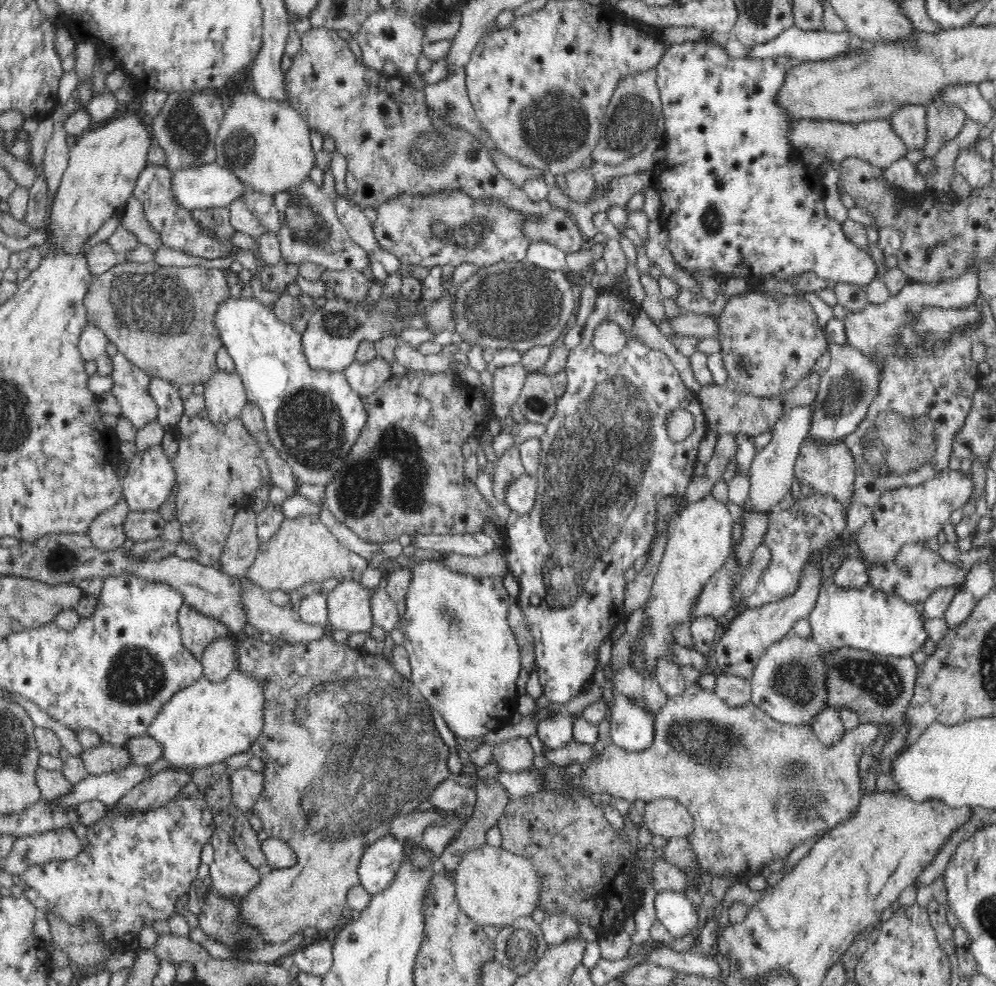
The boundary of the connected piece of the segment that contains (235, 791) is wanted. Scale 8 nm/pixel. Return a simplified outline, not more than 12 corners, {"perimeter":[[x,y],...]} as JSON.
{"perimeter":[[232,770],[232,803],[248,812],[262,792],[262,773]]}

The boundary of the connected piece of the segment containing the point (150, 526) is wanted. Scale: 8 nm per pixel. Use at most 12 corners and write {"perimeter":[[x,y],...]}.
{"perimeter":[[130,511],[124,533],[134,542],[154,540],[165,524],[159,511]]}

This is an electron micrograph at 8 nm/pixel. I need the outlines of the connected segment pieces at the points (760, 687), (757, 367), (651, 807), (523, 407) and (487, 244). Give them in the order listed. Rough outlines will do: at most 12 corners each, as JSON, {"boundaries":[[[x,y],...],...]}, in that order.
{"boundaries":[[[824,580],[807,616],[750,676],[780,723],[828,707],[823,661],[850,647],[911,657],[928,640],[911,603]],[[804,298],[726,300],[722,362],[737,391],[773,397],[829,348]],[[672,798],[645,803],[643,822],[653,835],[688,837],[689,810]],[[543,371],[526,376],[518,406],[528,422],[546,427],[557,397]],[[452,189],[381,202],[378,246],[411,265],[524,262],[524,213]]]}

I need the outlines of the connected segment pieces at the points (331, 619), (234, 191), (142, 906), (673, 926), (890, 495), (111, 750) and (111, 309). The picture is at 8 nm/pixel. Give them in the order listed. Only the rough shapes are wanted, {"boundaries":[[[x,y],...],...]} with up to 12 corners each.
{"boundaries":[[[360,581],[328,593],[332,630],[369,632],[372,594]],[[218,166],[171,169],[184,209],[229,208],[250,189]],[[204,795],[106,806],[24,896],[126,949],[177,914],[216,826]],[[682,891],[655,894],[657,920],[672,938],[696,928],[697,907]],[[942,470],[882,494],[856,544],[867,564],[936,537],[972,498]],[[99,744],[81,759],[90,775],[130,766],[123,747]],[[122,263],[89,322],[151,377],[204,385],[222,270]]]}

